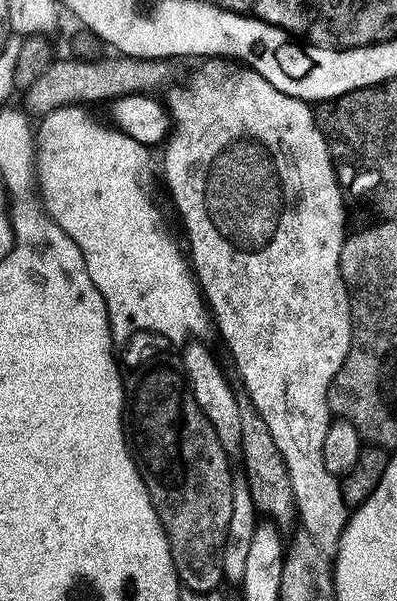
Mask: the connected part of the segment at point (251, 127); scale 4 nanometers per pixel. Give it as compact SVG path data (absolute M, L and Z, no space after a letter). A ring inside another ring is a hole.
M206 57L198 61L189 74L183 86L168 87L169 102L167 109L171 119L171 130L165 150L165 186L173 197L173 204L185 225L185 238L189 241L187 254L191 259L191 269L201 287L202 295L207 303L207 309L215 323L215 330L221 333L233 362L237 365L236 377L245 385L249 399L255 404L264 423L270 428L271 436L278 445L286 464L287 474L291 480L291 490L294 493L294 504L297 506L297 518L302 531L310 534L311 539L324 552L336 551L339 540L349 523L350 507L345 505L341 495L341 484L338 475L327 472L323 465L323 436L327 436L327 428L331 421L329 413L329 386L334 376L339 372L343 360L349 351L351 336L353 335L353 321L349 307L349 293L345 281L341 278L339 268L339 252L343 248L347 237L345 230L345 202L343 191L337 182L333 171L333 161L329 155L327 144L317 127L315 110L308 102L299 98L292 98L279 88L275 88L259 72L250 70L248 66L231 58Z

